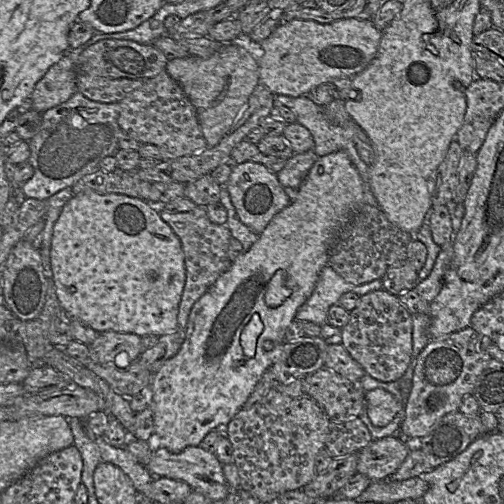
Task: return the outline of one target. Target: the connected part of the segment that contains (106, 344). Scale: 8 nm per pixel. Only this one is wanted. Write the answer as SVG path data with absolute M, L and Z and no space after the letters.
M105 331L99 333L93 343L89 345L94 363L105 364L115 362L116 356L126 352L129 363L137 361L143 352L142 337L134 333Z

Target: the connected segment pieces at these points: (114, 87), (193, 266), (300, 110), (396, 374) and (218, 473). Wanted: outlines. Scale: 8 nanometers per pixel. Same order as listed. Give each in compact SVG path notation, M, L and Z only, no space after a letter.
M104 39L86 48L75 62L76 85L86 98L101 103L122 101L149 79L166 70L168 59L152 44Z
M203 206L181 213L160 211L160 216L179 237L185 256L186 281L178 312L178 326L185 329L194 303L230 268L232 261L228 257L228 248L233 236L226 224L212 223Z
M273 94L273 104L284 105L291 109L295 114L296 122L306 127L314 140L313 152L318 156L325 156L333 152L344 151L347 153L354 167L359 172L359 175L363 181L363 197L364 203L370 206L379 207L379 204L371 191L369 184L369 166L360 158L356 146L353 142L351 133L347 133L339 126L331 124L323 115L323 106L315 104L306 95L299 97L290 97L285 95Z
M380 289L360 296L356 307L350 312L348 323L341 330L342 344L365 373L383 382L396 381L403 376L412 355L412 318L397 295Z
M188 446L179 453L172 453L166 448L159 447L153 452L145 467L154 477L167 477L187 483L193 490L200 492L211 501L223 501L229 492L223 465L215 453L208 452L200 446Z

